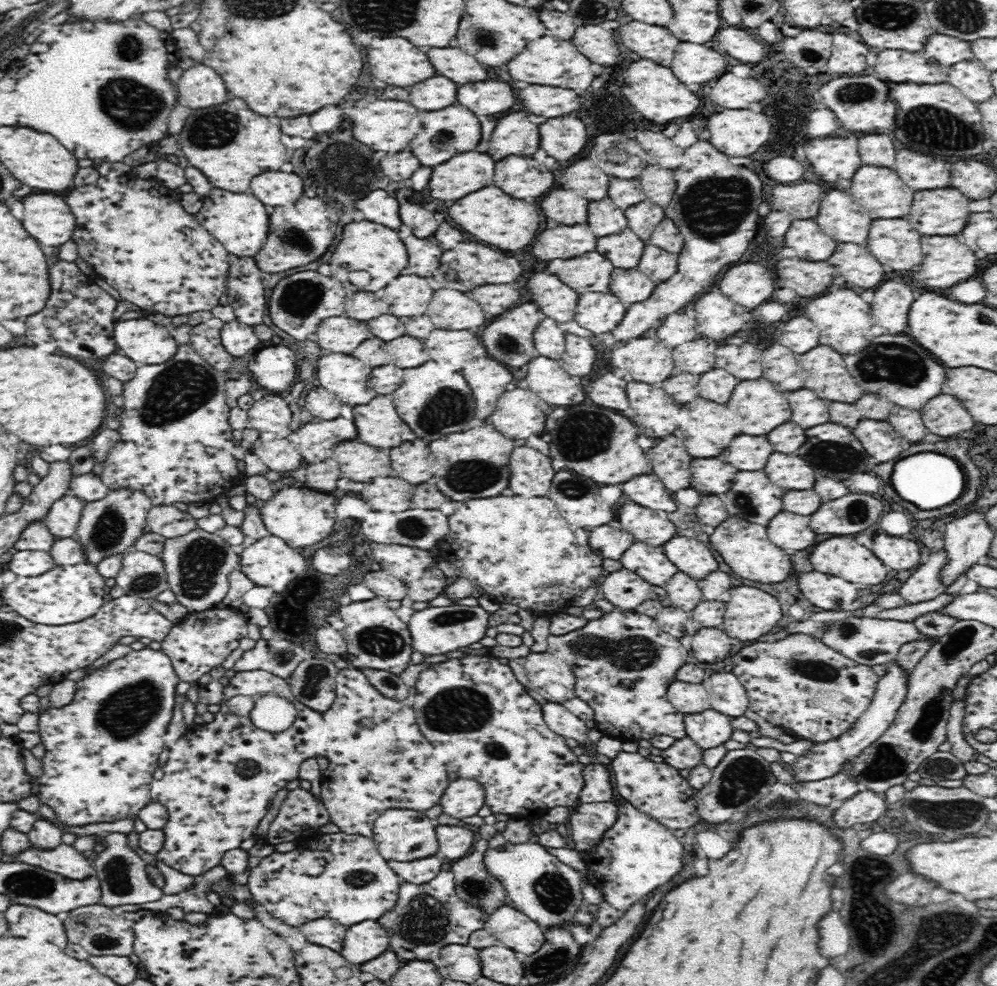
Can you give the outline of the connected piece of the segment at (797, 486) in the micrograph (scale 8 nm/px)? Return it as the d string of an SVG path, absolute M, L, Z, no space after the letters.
M774 452L768 458L764 472L774 484L788 490L808 490L814 486L818 478L802 458L782 452Z

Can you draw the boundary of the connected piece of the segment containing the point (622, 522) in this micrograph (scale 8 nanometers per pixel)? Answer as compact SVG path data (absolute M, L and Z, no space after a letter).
M634 501L624 503L615 513L614 522L622 530L628 531L636 541L650 546L662 546L676 535L676 527L664 514L640 506Z

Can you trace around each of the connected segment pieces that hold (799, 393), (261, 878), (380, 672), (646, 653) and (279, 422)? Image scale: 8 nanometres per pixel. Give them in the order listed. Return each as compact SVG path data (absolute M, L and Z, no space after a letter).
M800 388L790 392L790 410L792 410L792 420L802 426L802 428L812 428L824 422L828 422L828 406L822 398L818 398L816 392Z
M342 831L323 834L320 840L302 841L289 852L274 851L254 868L250 868L250 874L246 878L254 900L272 916L293 927L317 918L332 918L347 927L362 920L376 921L394 908L401 881L402 878L388 866L387 860L378 852L371 836L349 835Z
M353 667L352 669L358 669L358 671L366 675L366 680L378 690L386 698L392 698L396 701L406 701L409 700L411 695L410 687L406 686L400 675L394 674L389 670L378 669L378 668L363 668L363 667Z
M612 606L610 612L603 613L596 619L591 619L576 631L570 631L562 636L549 635L547 637L549 653L564 663L568 663L575 676L575 694L583 702L591 706L596 721L595 728L603 736L615 739L638 741L640 738L650 740L652 736L665 734L672 738L686 736L685 716L670 705L667 691L675 681L676 670L688 663L688 650L679 641L679 637L672 636L660 628L655 618L638 613L636 610L624 610Z
M274 394L264 395L256 401L247 410L247 415L250 428L260 432L278 432L292 422L288 403Z

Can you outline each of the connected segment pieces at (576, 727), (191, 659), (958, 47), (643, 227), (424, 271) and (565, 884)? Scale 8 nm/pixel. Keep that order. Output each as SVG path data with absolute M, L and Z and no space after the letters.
M547 702L542 705L543 720L556 734L565 738L574 738L584 745L589 743L588 727L585 722L571 714L564 705Z
M230 607L214 608L189 612L177 625L173 625L166 638L161 642L161 651L168 655L179 681L186 683L198 681L204 673L222 664L226 656L239 650L239 640L248 636L248 618L241 611Z
M932 33L922 50L926 58L934 60L945 67L957 62L975 60L971 49L971 41L948 36L947 34Z
M650 200L630 206L625 214L630 229L644 242L648 242L655 227L665 218L664 210Z
M408 236L404 240L405 247L408 248L408 264L401 275L414 274L430 278L438 268L438 260L442 256L442 248L432 242L434 241L431 238L416 236Z
M498 833L488 840L488 846L483 853L482 861L484 861L486 871L502 883L502 888L506 891L507 898L512 900L513 907L521 910L526 916L541 925L542 928L560 926L560 924L566 924L566 922L575 924L574 916L585 904L582 898L582 887L580 886L581 873L563 864L556 856L548 853L545 846L531 841L526 843L508 842L502 833Z

